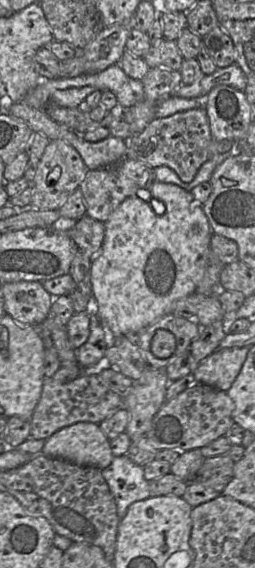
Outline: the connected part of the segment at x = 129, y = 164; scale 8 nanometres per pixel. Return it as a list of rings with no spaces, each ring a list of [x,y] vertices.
[[[128,157],[108,167],[88,170],[79,187],[83,194],[86,215],[105,223],[127,197],[137,194],[140,199],[148,201],[148,191],[155,180],[154,168]]]

